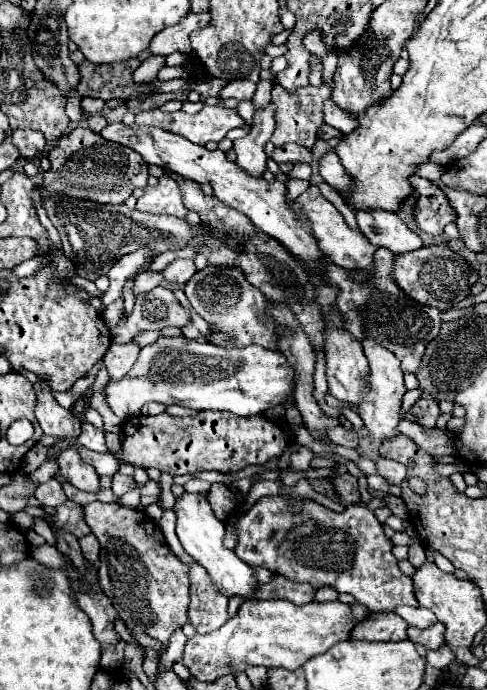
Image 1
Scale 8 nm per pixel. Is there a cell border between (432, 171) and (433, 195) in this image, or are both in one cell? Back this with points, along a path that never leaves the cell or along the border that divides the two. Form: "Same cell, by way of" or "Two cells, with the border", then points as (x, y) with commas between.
Two cells, with the border (416, 174), (420, 177), (425, 177), (426, 179), (428, 179), (428, 181), (433, 181), (435, 184), (440, 185)

